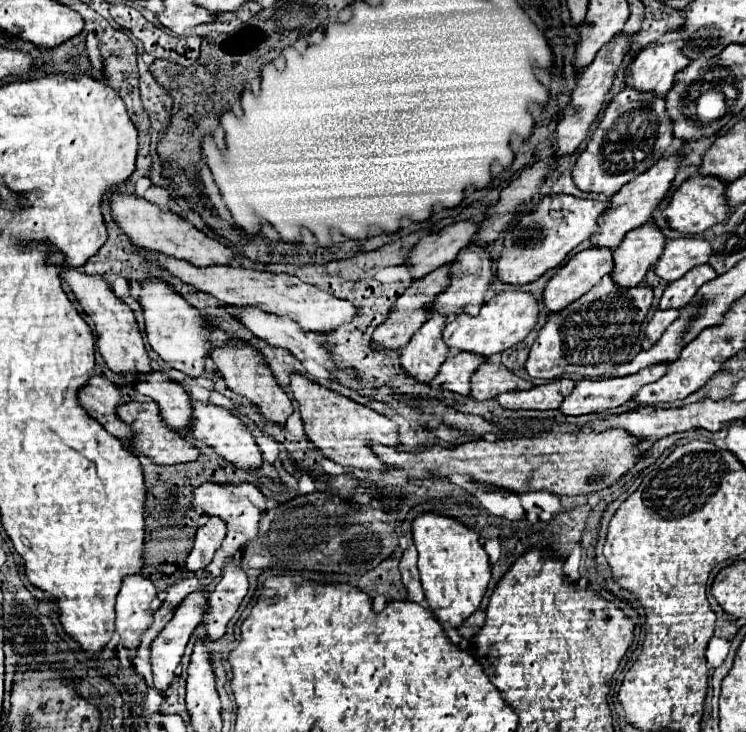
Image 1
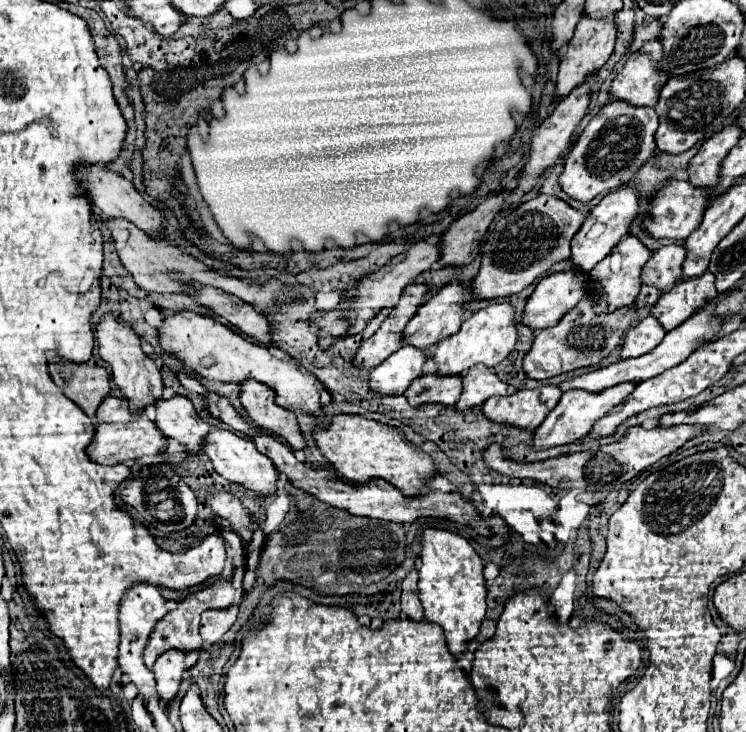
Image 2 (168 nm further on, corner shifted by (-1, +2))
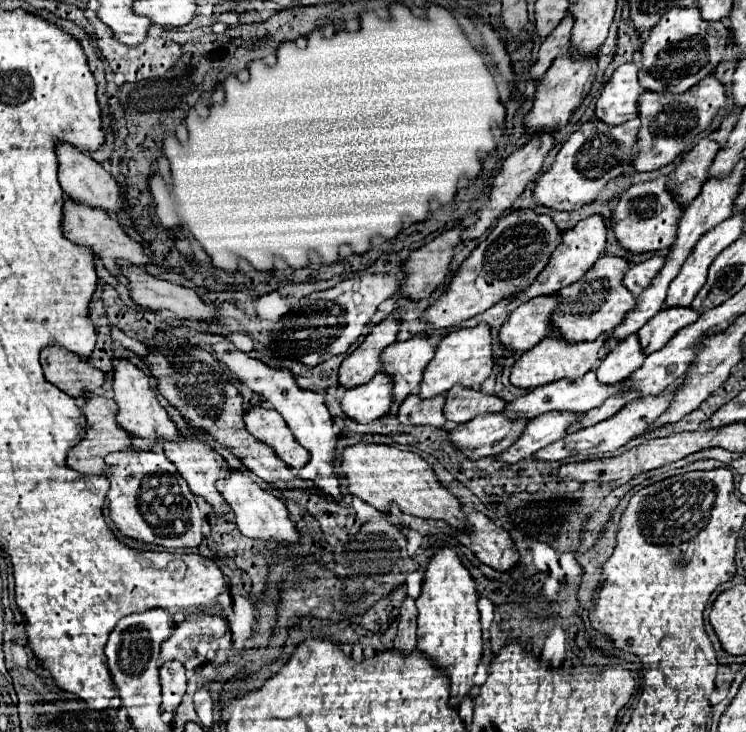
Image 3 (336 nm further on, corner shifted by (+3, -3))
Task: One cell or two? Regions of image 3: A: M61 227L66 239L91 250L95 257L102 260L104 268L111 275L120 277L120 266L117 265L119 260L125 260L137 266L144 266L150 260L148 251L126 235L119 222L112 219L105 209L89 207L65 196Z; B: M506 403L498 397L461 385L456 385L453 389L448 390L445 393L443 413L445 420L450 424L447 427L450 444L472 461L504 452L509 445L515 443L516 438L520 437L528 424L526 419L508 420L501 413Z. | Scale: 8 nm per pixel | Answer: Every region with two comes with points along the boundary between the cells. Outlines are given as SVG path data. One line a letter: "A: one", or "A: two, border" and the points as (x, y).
A: one
B: two, border (500, 412), (488, 412), (471, 418), (466, 422), (450, 424)

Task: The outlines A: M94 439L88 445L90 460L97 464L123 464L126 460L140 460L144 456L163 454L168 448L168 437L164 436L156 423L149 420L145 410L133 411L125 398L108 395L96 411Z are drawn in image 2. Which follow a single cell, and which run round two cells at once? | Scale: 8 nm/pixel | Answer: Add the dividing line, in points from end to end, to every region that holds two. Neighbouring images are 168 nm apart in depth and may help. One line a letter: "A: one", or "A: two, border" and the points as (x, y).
A: one

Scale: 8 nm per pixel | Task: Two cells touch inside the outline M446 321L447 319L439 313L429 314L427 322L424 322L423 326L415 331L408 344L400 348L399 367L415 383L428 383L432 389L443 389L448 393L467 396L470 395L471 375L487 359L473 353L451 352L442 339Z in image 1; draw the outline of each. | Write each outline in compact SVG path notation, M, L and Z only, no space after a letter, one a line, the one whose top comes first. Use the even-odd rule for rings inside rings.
M439 313L429 314L427 322L415 331L408 344L400 348L399 367L404 370L407 377L411 377L415 383L429 383L435 378L441 364L445 362L446 356L451 353L442 339L442 332L446 325L447 319Z
M451 352L441 364L435 378L428 383L432 389L443 389L448 393L470 395L470 379L478 366L487 359L478 354Z

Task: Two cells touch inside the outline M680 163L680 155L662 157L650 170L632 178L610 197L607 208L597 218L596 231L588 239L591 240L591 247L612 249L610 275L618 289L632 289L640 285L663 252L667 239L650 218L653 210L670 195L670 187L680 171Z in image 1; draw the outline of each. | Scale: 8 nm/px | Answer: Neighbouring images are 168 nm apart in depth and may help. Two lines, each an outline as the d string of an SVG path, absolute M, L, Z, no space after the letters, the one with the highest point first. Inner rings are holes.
M680 155L662 157L655 162L654 166L651 166L650 170L639 174L639 177L632 178L630 182L619 189L619 192L610 197L607 208L597 218L596 231L588 238L591 240L591 247L617 248L630 230L649 222L653 210L670 195L670 187L675 175L680 171L680 163Z
M652 221L646 222L630 230L623 238L621 245L612 249L612 271L610 272L612 282L618 289L632 289L640 285L647 275L647 271L653 269L659 256L663 252L667 239Z

